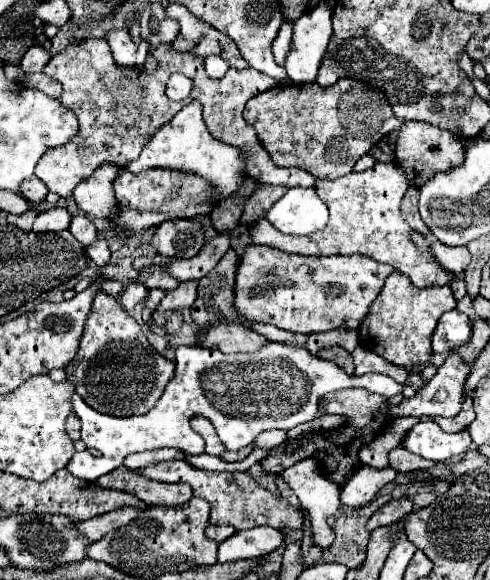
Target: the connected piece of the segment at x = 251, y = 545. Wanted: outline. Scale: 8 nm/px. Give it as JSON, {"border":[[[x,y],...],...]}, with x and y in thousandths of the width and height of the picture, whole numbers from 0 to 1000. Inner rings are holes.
{"border":[[[527,907],[510,914],[478,917],[469,928],[449,934],[445,941],[445,969],[473,969],[473,966],[502,966],[502,962],[527,962],[535,955],[551,955],[559,945],[567,945],[580,931],[580,921],[571,914],[559,914],[555,907]]]}

